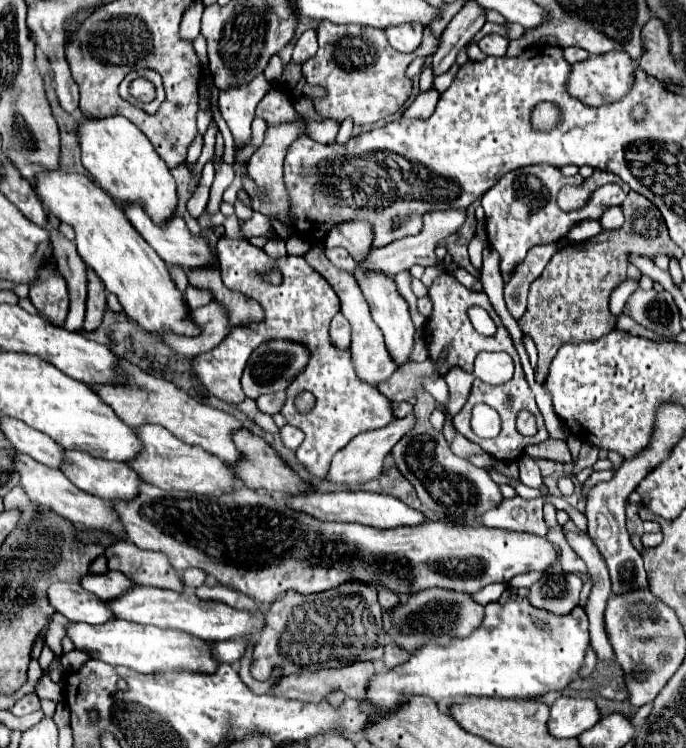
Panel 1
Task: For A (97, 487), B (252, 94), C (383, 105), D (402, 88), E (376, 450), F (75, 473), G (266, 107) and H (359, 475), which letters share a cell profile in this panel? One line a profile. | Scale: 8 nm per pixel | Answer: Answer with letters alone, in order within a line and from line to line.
A F
B
C D
E H
G

